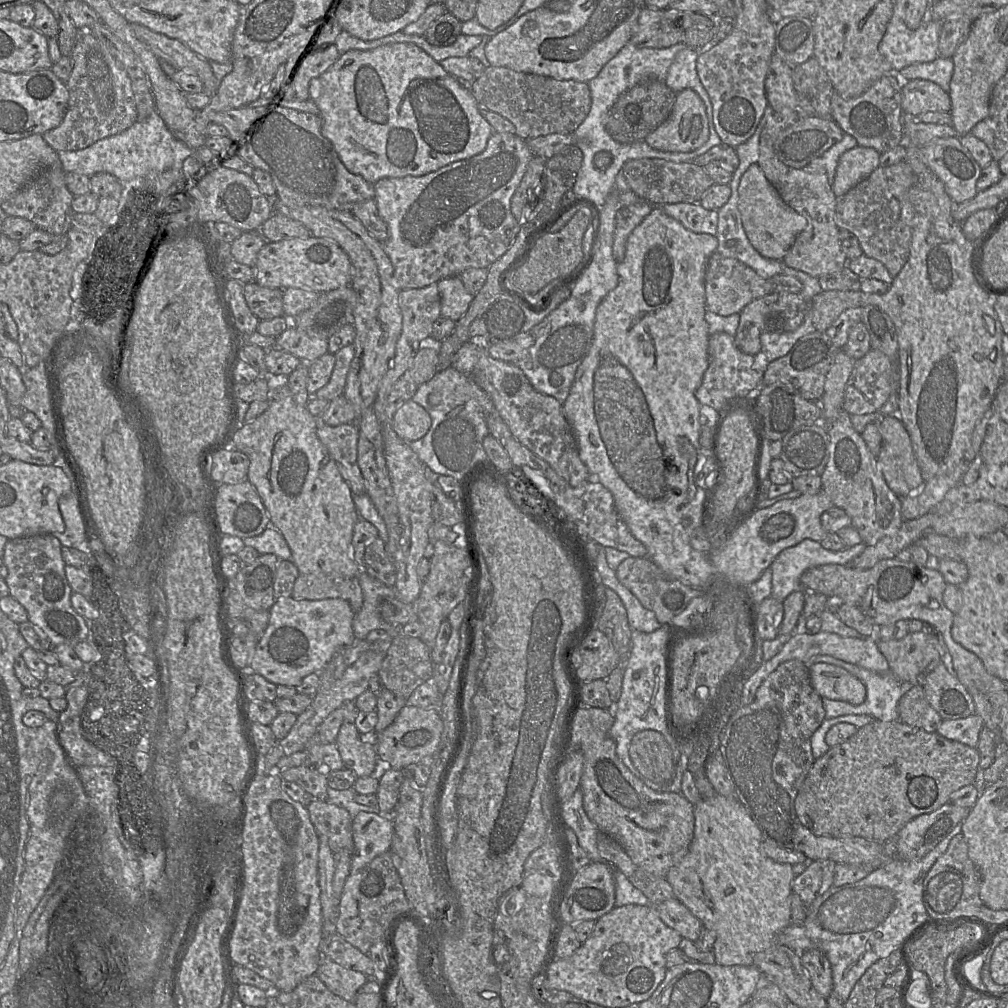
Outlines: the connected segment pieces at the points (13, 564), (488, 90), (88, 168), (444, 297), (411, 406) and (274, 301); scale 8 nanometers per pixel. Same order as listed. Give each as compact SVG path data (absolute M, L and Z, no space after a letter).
M39 534L9 539L5 545L3 560L7 567L6 584L9 595L15 598L27 611L28 620L47 637L52 646L67 644L75 646L85 641L88 635L87 619L72 607L70 597L73 593L65 574L66 563L62 557L62 545L53 534Z
M489 66L471 84L471 92L481 108L490 110L509 120L516 129L516 135L523 140L548 134L573 134L584 121L591 108L589 85L574 80L556 80L551 77L517 72L505 67Z
M154 111L144 120L136 120L126 130L115 135L102 138L84 149L77 151L57 151L57 153L63 170L66 173L76 172L90 178L98 172L106 172L115 176L122 185L122 183L130 182L133 179L157 179L158 174L165 170L176 170L180 168L181 176L182 161L191 154L191 151L191 148L181 140L177 139L167 128L158 112Z
M460 276L440 280L441 316L457 322L469 309L474 296L465 288Z
M412 400L406 401L395 412L392 427L398 437L409 443L423 438L432 424L429 413Z
M257 282L244 284L243 294L250 311L259 320L271 320L284 315L281 289L268 288Z

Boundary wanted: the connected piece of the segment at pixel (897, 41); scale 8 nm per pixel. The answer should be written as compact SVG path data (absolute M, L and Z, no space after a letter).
M894 6L892 17L878 45L878 51L891 64L893 72L900 74L902 81L914 79L929 80L949 93L954 63L951 58L939 57L940 31L941 23L929 18L924 20L917 29L909 29Z

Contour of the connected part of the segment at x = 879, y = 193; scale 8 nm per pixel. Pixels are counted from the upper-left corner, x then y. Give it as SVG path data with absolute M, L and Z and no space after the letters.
M905 161L875 169L846 194L837 197L835 223L838 228L853 233L863 254L885 265L894 279L910 254L915 211L908 199L908 191L915 183L915 175Z

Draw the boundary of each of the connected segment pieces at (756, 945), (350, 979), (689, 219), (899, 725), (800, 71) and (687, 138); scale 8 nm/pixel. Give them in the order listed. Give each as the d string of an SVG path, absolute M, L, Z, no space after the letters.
M716 794L712 798L701 799L694 806L694 835L689 845L688 852L678 864L670 868L665 877L673 889L675 898L684 904L692 914L701 921L704 928L715 933L716 940L713 946L713 953L716 964L722 966L751 966L753 964L754 955L768 949L773 945L773 943L776 943L776 936L778 933L791 924L792 882L795 878L792 865L778 863L767 857L762 849L762 843L763 838L760 829L748 814L744 806L736 798L729 798Z
M323 958L315 975L332 993L349 1002L354 1002L358 989L367 981L367 976L362 972Z
M674 203L674 204L664 204L652 206L652 209L655 207L660 207L665 214L672 217L673 219L680 222L686 229L694 233L705 233L716 236L717 233L717 224L718 224L718 212L717 210L707 210L703 208L700 203Z
M873 720L864 727L858 728L857 732L853 736L848 738L843 743L831 747L826 754L814 761L796 796L794 802L795 812L802 825L816 836L855 836L878 843L885 843L889 840L893 840L898 832L905 826L905 824L915 817L931 813L948 803L951 795L958 789L970 784L978 784L981 773L979 769L979 761L980 756L976 747L972 748L957 741L946 739L937 732L928 733L922 729L909 726L900 720Z
M815 57L792 68L791 76L797 95L807 98L820 118L831 118L833 86Z
M692 89L677 93L670 116L646 138L646 143L667 152L692 152L709 138L706 108Z

